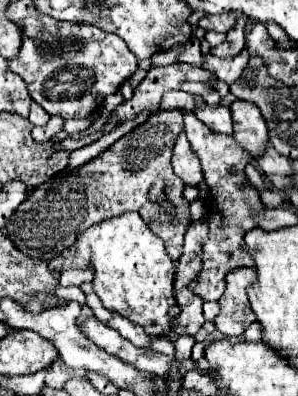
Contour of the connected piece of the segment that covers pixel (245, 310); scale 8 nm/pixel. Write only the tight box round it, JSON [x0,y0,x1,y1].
[214,268,256,336]

